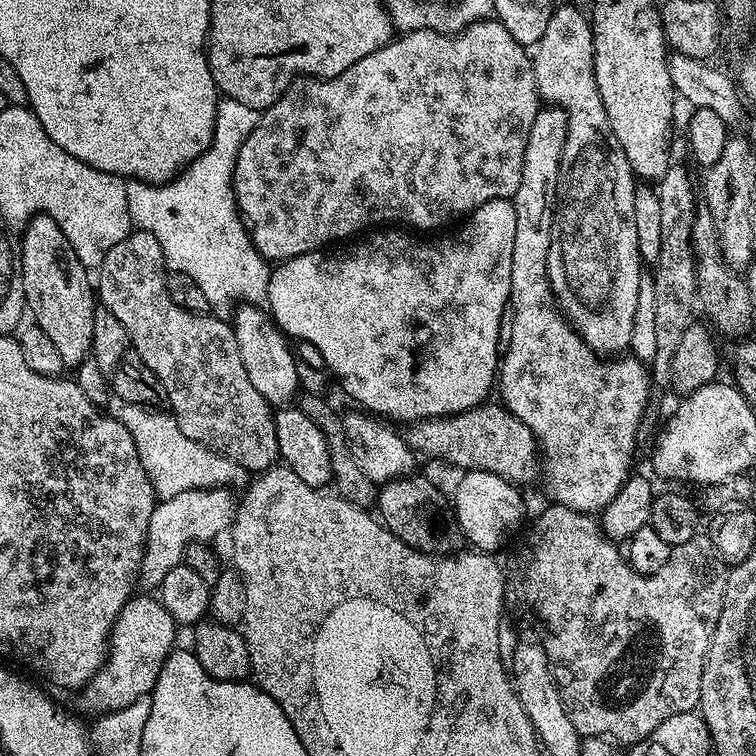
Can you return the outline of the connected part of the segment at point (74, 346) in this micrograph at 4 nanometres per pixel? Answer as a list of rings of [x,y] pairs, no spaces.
[[[32,217],[23,225],[24,237],[18,240],[18,263],[22,290],[31,319],[46,334],[58,350],[65,366],[75,366],[89,359],[94,338],[94,310],[98,307],[94,284],[88,281],[89,269],[79,261],[74,247],[59,229],[54,218]]]

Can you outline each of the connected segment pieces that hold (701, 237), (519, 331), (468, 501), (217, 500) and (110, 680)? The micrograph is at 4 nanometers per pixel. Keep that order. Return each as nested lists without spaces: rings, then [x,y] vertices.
[[[707,206],[697,207],[694,214],[691,245],[696,256],[696,295],[699,303],[708,307],[707,319],[711,327],[724,336],[743,337],[747,333],[744,331],[752,324],[754,302],[750,298],[747,279],[722,258],[722,250],[718,246],[718,232],[714,230],[714,216],[710,214]]]
[[[544,106],[534,118],[534,126],[530,126],[530,138],[526,140],[522,182],[518,182],[518,190],[511,199],[516,223],[508,295],[512,329],[509,332],[507,329],[506,343],[498,361],[498,392],[500,388],[499,399],[503,407],[534,434],[542,457],[542,480],[544,476],[544,492],[549,496],[547,499],[553,504],[561,504],[579,512],[596,514],[608,505],[614,494],[618,494],[629,476],[633,475],[632,459],[636,456],[636,439],[640,436],[640,423],[644,420],[648,395],[654,392],[654,385],[645,361],[631,354],[605,358],[593,352],[575,328],[564,319],[564,313],[556,307],[548,281],[548,255],[554,219],[553,197],[558,192],[567,129],[565,112],[555,106]]]
[[[468,470],[461,476],[464,477],[461,478],[456,493],[451,493],[450,496],[455,522],[463,532],[465,541],[473,549],[489,554],[499,553],[498,550],[507,542],[508,535],[516,531],[519,533],[525,523],[524,500],[520,497],[521,489],[493,472]]]
[[[227,487],[219,488],[195,488],[194,490],[186,490],[182,494],[174,494],[174,498],[169,500],[160,500],[156,505],[154,514],[150,514],[150,524],[146,530],[146,538],[144,539],[144,556],[140,559],[140,567],[138,569],[138,580],[141,585],[145,584],[145,589],[159,589],[162,578],[166,578],[166,574],[170,574],[170,570],[174,570],[174,566],[178,566],[184,559],[184,551],[192,544],[201,542],[212,542],[215,536],[220,536],[229,531],[232,526],[232,520],[236,516],[237,497],[231,496]]]
[[[133,595],[126,606],[122,606],[112,627],[104,664],[79,689],[78,696],[88,712],[103,714],[122,710],[122,706],[130,706],[130,702],[138,702],[138,698],[149,695],[166,658],[174,651],[178,631],[176,620],[155,595],[144,595],[148,596]]]

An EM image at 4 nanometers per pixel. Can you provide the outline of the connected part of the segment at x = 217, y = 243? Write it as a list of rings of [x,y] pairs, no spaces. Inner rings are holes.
[[[221,99],[216,105],[216,125],[210,146],[198,158],[194,158],[194,162],[187,164],[183,172],[179,172],[173,180],[164,184],[128,180],[125,186],[131,223],[139,231],[149,232],[154,234],[154,238],[158,238],[165,265],[173,272],[181,272],[194,278],[194,282],[198,282],[198,286],[205,292],[206,302],[213,309],[231,309],[239,304],[260,306],[268,298],[272,268],[269,261],[265,260],[264,255],[252,244],[252,237],[244,226],[239,208],[236,207],[236,195],[232,185],[238,150],[242,150],[242,142],[250,138],[254,126],[258,126],[259,121],[260,112],[257,109],[242,106],[242,102]]]

